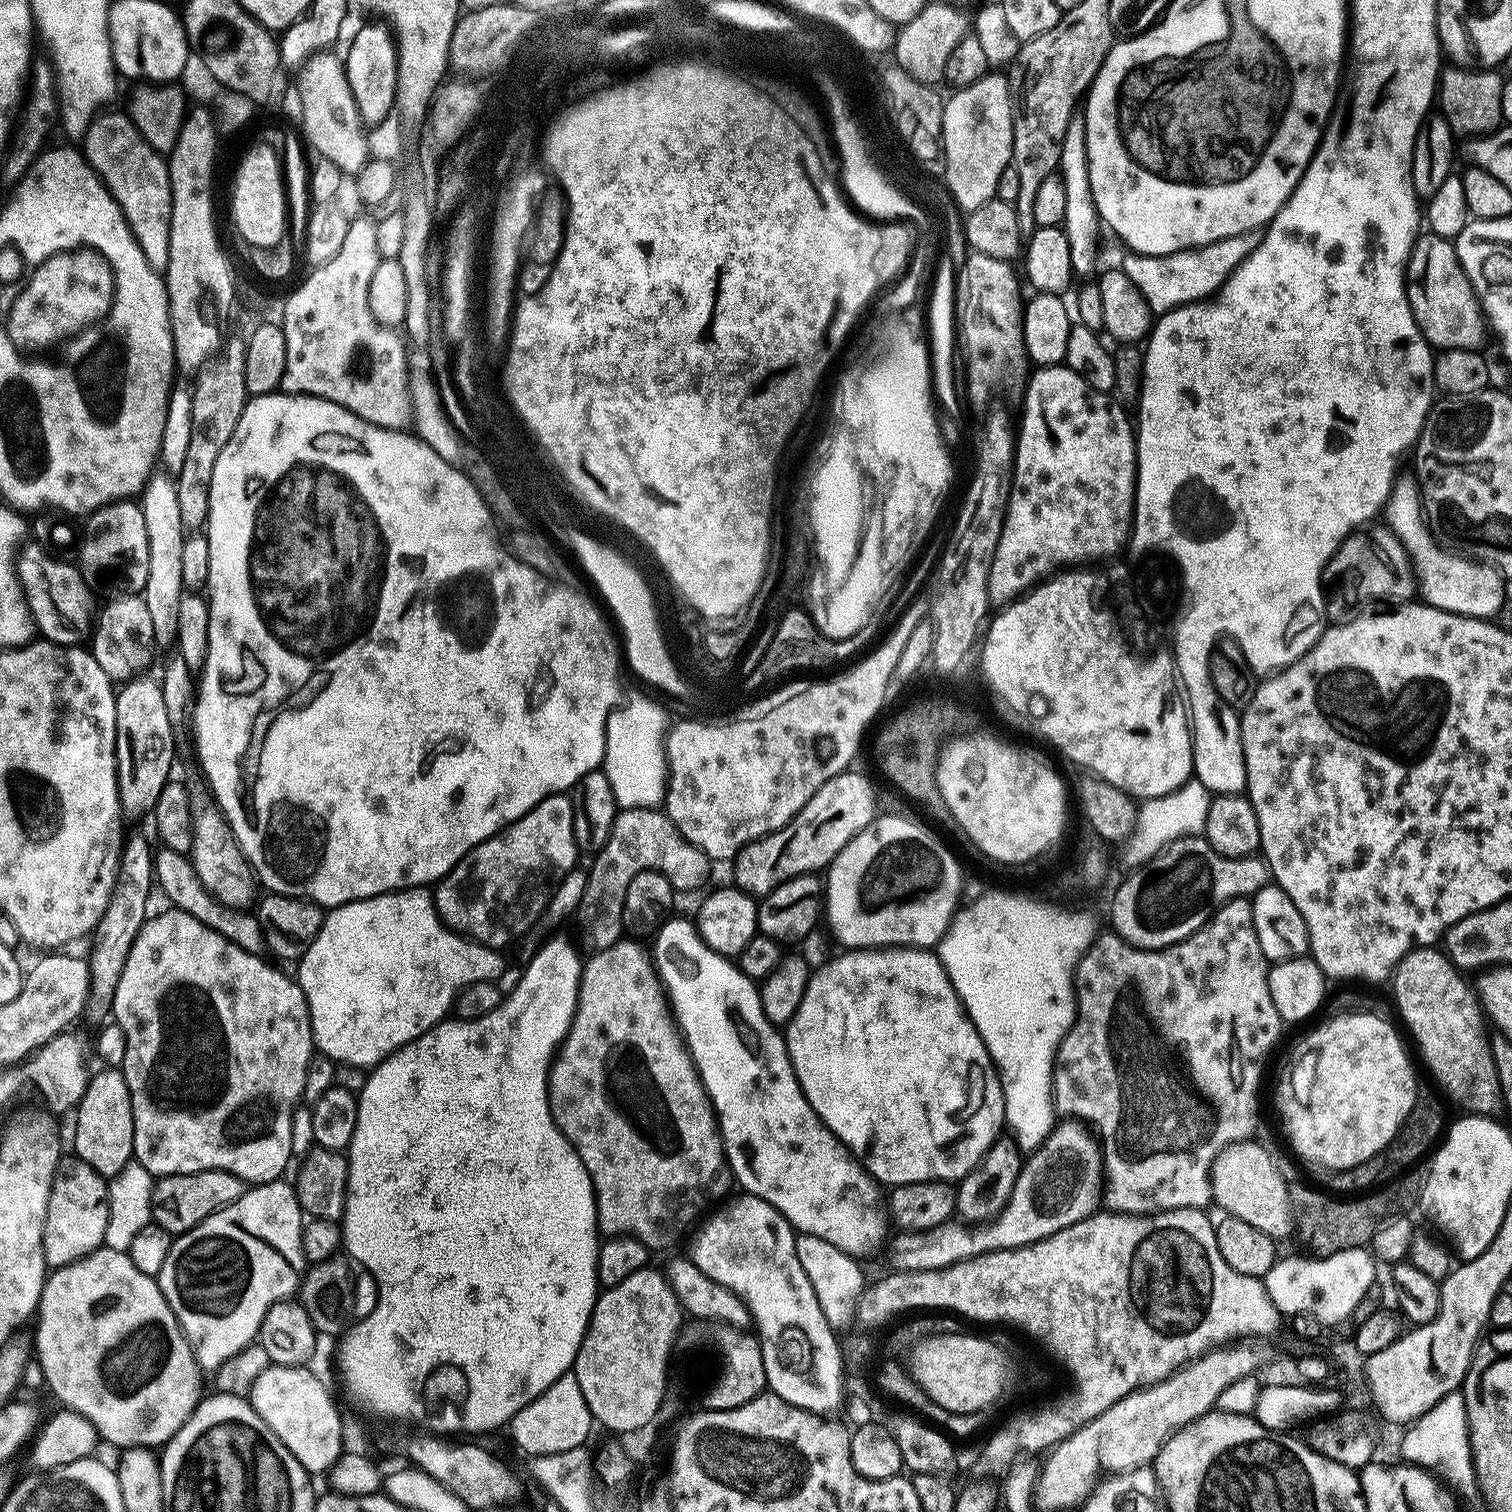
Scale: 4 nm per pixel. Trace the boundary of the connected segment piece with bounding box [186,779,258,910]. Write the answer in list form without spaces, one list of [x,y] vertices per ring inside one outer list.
[[[203,779],[187,781],[186,789],[190,804],[189,818],[192,822],[190,859],[202,886],[213,900],[226,908],[251,909],[258,900],[258,877],[252,863],[244,857],[236,836],[232,833],[232,827],[228,825],[228,819],[216,803],[212,789]]]

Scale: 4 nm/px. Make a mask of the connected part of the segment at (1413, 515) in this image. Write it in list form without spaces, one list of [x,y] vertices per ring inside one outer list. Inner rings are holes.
[[[1401,475],[1392,485],[1388,502],[1382,509],[1382,516],[1388,519],[1388,528],[1400,539],[1403,555],[1406,557],[1411,571],[1414,573],[1418,592],[1423,603],[1447,612],[1455,612],[1458,616],[1474,616],[1477,618],[1495,617],[1495,612],[1504,604],[1504,584],[1501,573],[1490,564],[1467,560],[1464,556],[1455,556],[1447,552],[1432,537],[1428,524],[1424,521],[1425,509],[1422,507],[1422,492],[1418,487],[1415,475]]]

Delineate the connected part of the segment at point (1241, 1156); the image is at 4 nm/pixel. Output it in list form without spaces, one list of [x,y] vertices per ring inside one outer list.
[[[1255,1139],[1240,1140],[1236,1144],[1228,1144],[1223,1150],[1210,1161],[1210,1196],[1221,1208],[1221,1213],[1242,1218],[1242,1222],[1250,1222],[1250,1226],[1258,1226],[1273,1238],[1281,1238],[1292,1228],[1290,1188],[1284,1185],[1284,1180],[1280,1177],[1280,1172],[1276,1169],[1276,1164],[1272,1161],[1272,1156],[1260,1144],[1255,1144]]]

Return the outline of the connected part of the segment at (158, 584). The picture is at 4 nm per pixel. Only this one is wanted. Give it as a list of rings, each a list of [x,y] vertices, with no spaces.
[[[153,475],[144,485],[142,507],[150,546],[150,578],[146,578],[142,595],[146,610],[150,610],[150,619],[154,622],[156,643],[162,649],[170,647],[171,644],[173,647],[177,643],[178,608],[181,598],[186,595],[182,582],[182,546],[186,539],[186,529],[182,526],[182,517],[178,515],[175,483],[167,475]]]

